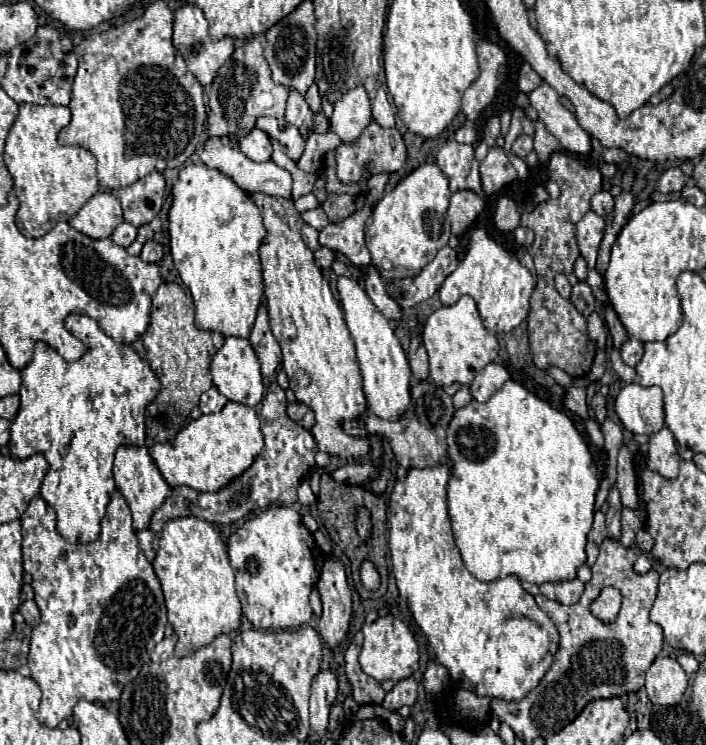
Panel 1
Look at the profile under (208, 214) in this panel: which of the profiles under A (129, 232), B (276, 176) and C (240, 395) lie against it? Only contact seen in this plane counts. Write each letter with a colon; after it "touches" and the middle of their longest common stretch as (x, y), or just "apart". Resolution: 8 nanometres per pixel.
A: apart
B: touches (225, 174)
C: touches (237, 336)

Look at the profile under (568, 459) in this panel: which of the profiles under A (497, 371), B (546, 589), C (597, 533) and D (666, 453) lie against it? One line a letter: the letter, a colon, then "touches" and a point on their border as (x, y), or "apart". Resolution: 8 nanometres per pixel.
A: touches (492, 394)
B: touches (558, 580)
C: touches (591, 525)
D: apart

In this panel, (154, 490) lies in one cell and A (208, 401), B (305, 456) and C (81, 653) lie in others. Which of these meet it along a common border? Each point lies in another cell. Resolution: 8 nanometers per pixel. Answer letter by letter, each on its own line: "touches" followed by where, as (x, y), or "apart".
A: apart
B: touches (160, 506)
C: touches (128, 509)

